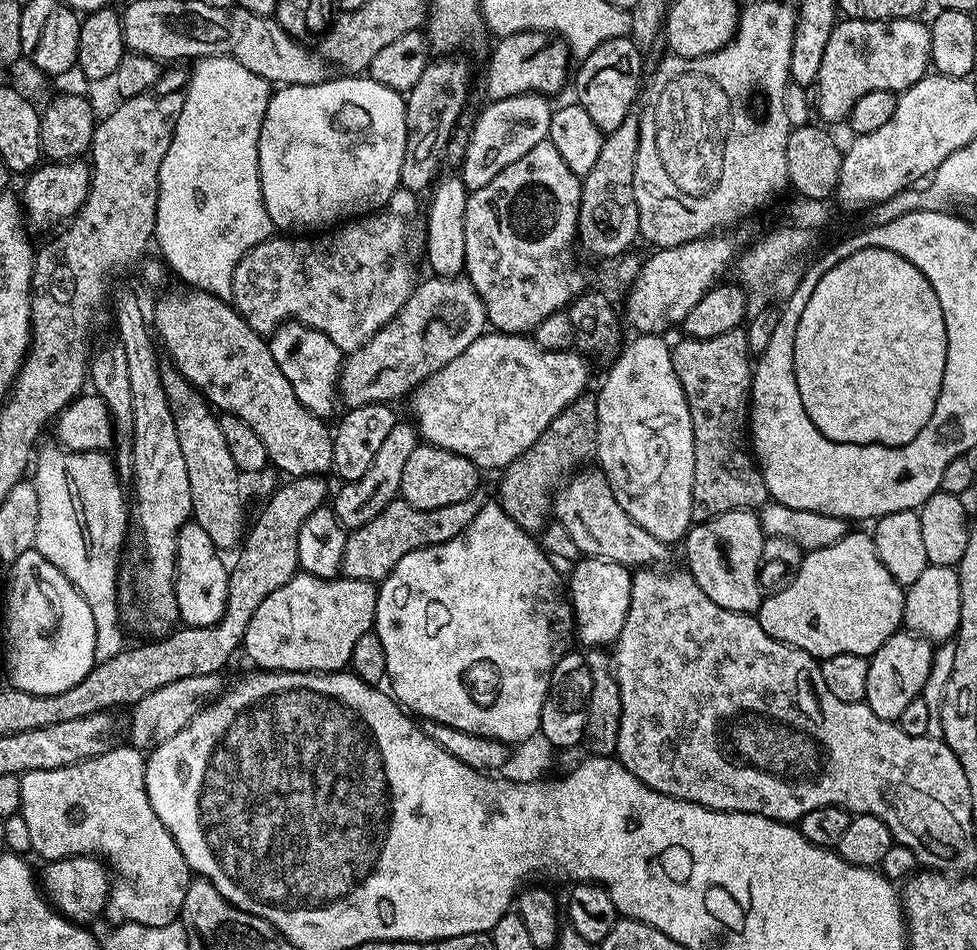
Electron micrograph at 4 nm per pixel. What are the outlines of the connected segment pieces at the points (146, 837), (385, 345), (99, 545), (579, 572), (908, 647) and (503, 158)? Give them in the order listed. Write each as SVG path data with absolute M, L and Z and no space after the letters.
M117 746L101 756L83 760L74 766L58 770L34 770L19 777L19 815L26 818L26 827L30 829L32 852L40 855L44 862L67 856L103 858L112 878L106 916L107 919L112 919L113 925L125 923L166 926L177 923L190 879L190 869L186 858L182 858L182 850L178 850L170 830L162 826L158 814L154 814L154 806L150 806L144 777L145 763L146 756L141 749Z
M429 275L415 285L413 294L402 306L402 310L382 330L378 330L358 350L347 353L346 359L340 366L339 395L348 408L357 408L363 404L382 404L396 402L399 396L407 397L416 391L423 380L430 378L442 366L454 362L470 342L485 335L486 313L482 298L474 290L471 281L463 275L434 276Z
M51 446L44 453L37 455L34 460L34 472L36 468L36 476L34 475L34 483L38 490L38 534L36 535L35 551L41 552L54 566L58 566L58 570L62 570L62 574L72 585L78 590L78 594L82 594L82 598L90 606L90 614L94 614L94 630L96 631L96 641L94 642L94 650L96 651L97 661L114 658L114 654L118 654L126 647L125 629L122 627L120 618L120 597L118 595L118 577L122 571L120 565L120 547L124 544L124 535L130 532L130 512L124 509L124 492L122 481L116 475L116 466L111 455L99 452L69 452L59 446Z
M580 558L573 566L572 573L566 576L566 591L572 602L574 636L585 644L585 649L615 645L618 634L622 634L622 626L626 626L631 589L632 572L613 560Z
M907 630L895 632L893 636L886 638L886 642L878 646L878 650L868 661L863 703L870 710L874 710L878 718L899 721L902 710L906 710L910 702L922 696L926 678L930 678L933 651L933 641L925 640L923 636L915 636Z
M527 92L521 96L507 96L501 100L485 103L480 117L472 124L472 132L467 133L468 145L464 158L459 165L458 175L464 181L464 187L475 190L486 186L490 178L502 174L510 162L518 162L526 150L534 150L538 142L548 139L550 118L553 105L548 105L549 97L544 94Z

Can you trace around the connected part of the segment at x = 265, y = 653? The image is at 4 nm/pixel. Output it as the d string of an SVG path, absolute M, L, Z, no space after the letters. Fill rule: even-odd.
M300 572L286 586L278 586L274 594L262 598L262 606L254 610L254 618L246 626L242 652L260 670L338 672L347 669L358 638L373 631L377 591L371 580L323 580L309 572Z

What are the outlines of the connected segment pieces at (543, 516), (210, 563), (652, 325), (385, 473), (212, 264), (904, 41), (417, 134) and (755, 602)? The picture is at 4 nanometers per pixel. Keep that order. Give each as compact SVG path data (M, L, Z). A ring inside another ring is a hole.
M585 392L550 422L530 449L503 469L498 503L506 510L506 514L527 532L539 533L548 516L550 520L553 492L566 477L595 455L597 436L597 400L593 393Z
M189 522L180 527L176 535L176 601L180 620L189 628L214 626L226 610L230 568L220 556L221 549L210 542L202 526Z
M709 234L673 248L656 248L649 260L640 265L640 273L631 281L628 301L622 316L636 334L664 334L667 328L683 325L686 314L694 310L698 298L706 294L738 256L738 247L724 234Z
M396 423L390 430L390 434L386 434L382 447L378 449L378 454L374 454L374 462L370 462L366 474L362 474L362 478L357 480L341 483L339 485L341 488L337 492L335 489L330 500L330 507L345 529L351 530L366 526L366 522L370 522L370 518L378 518L378 514L382 514L382 510L386 510L389 502L399 497L402 470L406 467L410 454L414 454L417 443L418 433L415 423Z
M206 56L191 65L188 77L188 93L186 102L182 106L182 114L178 114L178 122L174 126L174 138L170 142L170 150L166 150L166 158L162 158L162 170L158 174L158 210L156 211L155 243L168 244L166 264L173 273L184 276L185 285L201 292L212 292L219 300L231 301L232 275L238 262L254 246L269 239L273 235L272 219L266 214L266 202L262 198L262 182L260 181L260 167L258 166L258 138L264 115L268 109L270 85L267 80L252 76L242 62L234 62L229 56Z
M844 18L830 34L830 42L826 42L826 54L822 54L822 66L818 70L818 78L814 85L816 91L815 111L820 111L819 119L825 125L833 126L847 121L850 110L854 110L854 102L862 98L862 94L870 94L870 90L890 90L894 93L906 91L917 84L929 71L932 55L930 54L929 25L923 19L911 20L854 20Z
M444 54L422 70L422 78L406 94L406 154L402 154L400 187L417 194L431 189L437 179L440 162L444 162L449 142L457 131L456 123L468 104L468 64L460 54Z
M746 508L693 523L682 544L688 555L687 571L691 572L706 598L710 598L710 602L718 607L755 613L762 599L760 568L764 559L762 546L765 539L759 515Z

